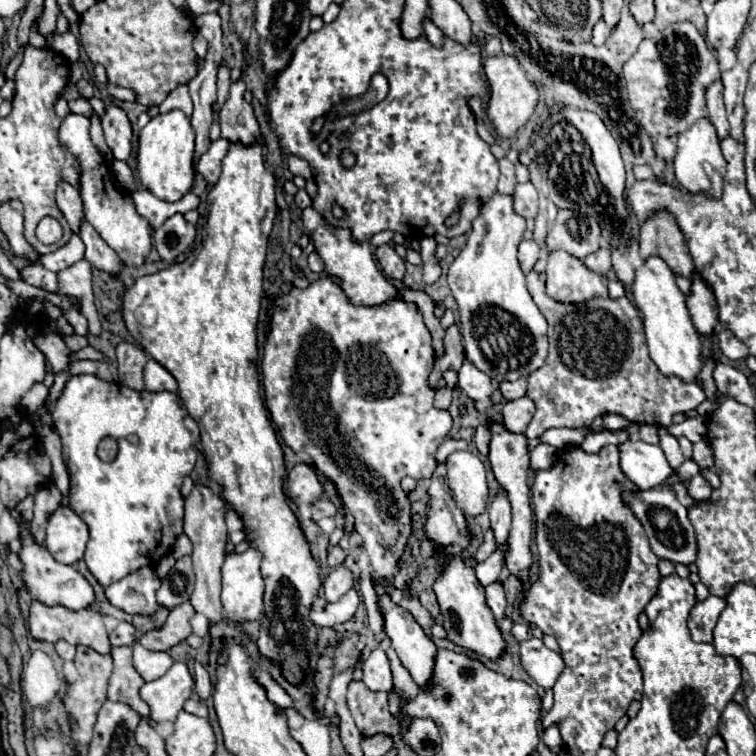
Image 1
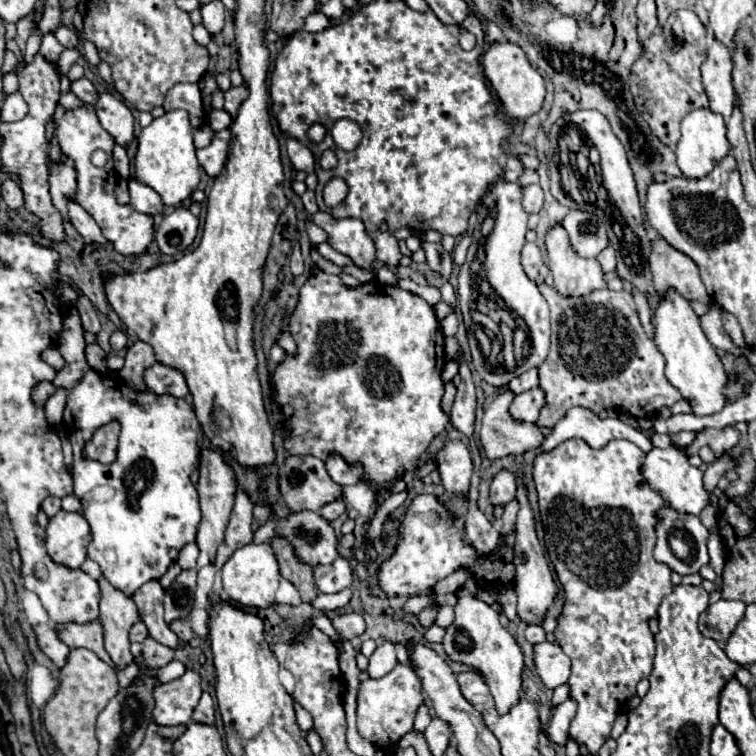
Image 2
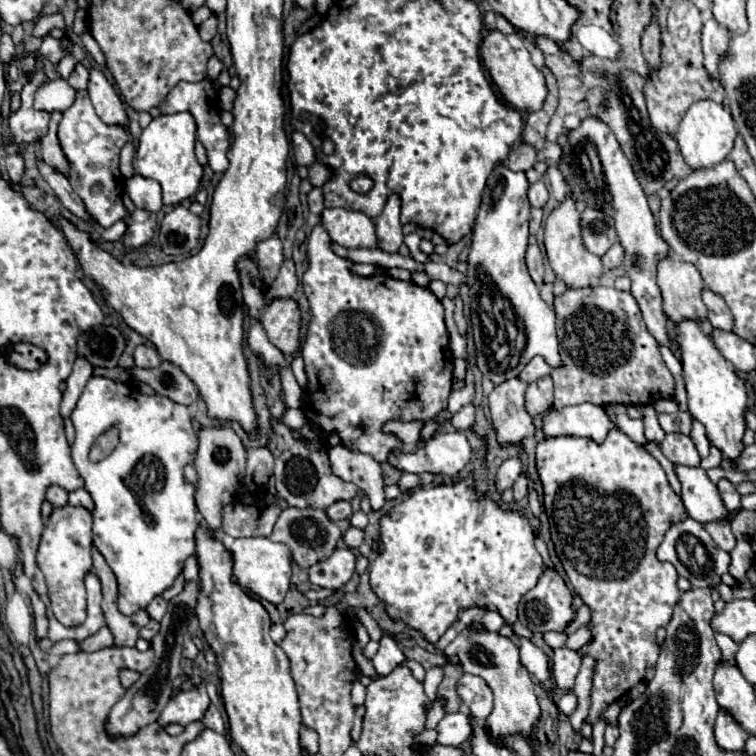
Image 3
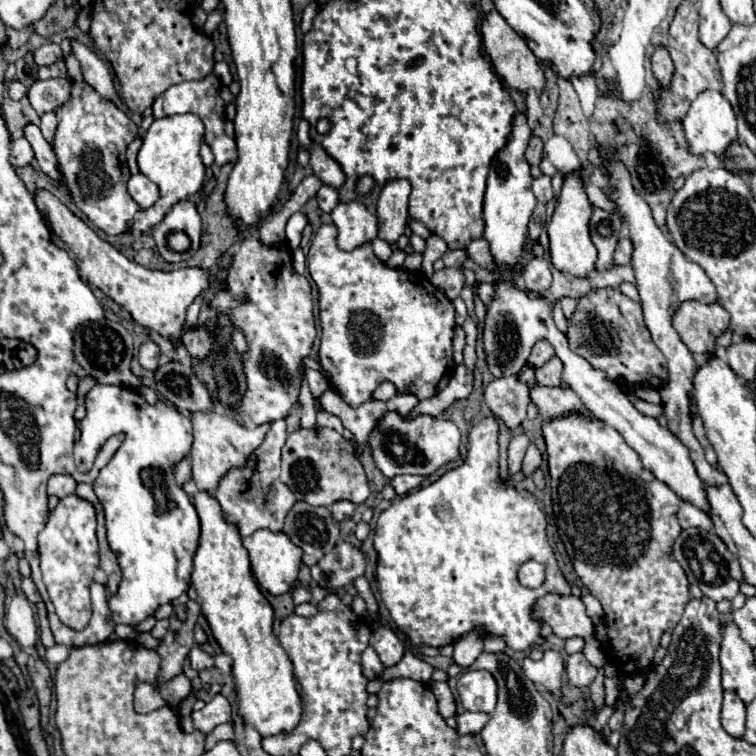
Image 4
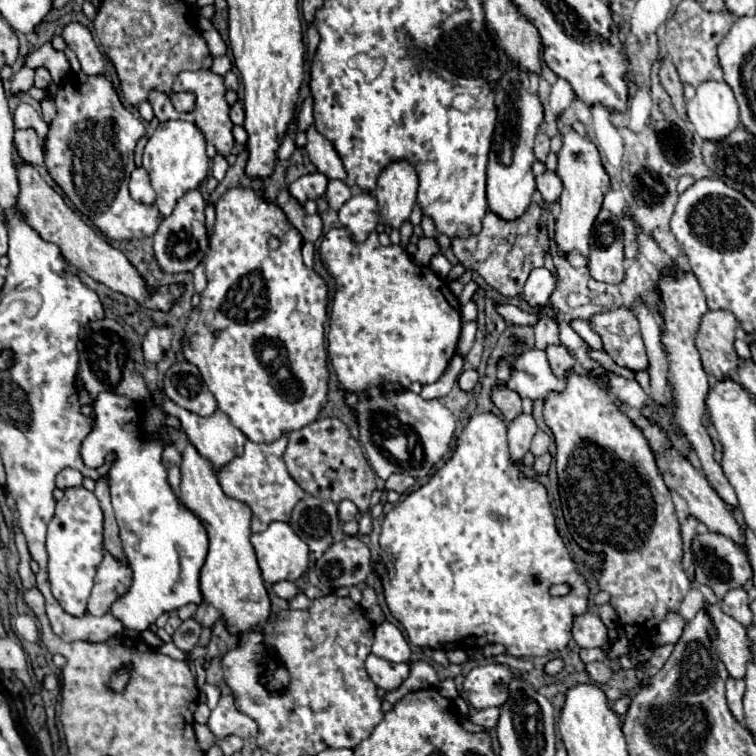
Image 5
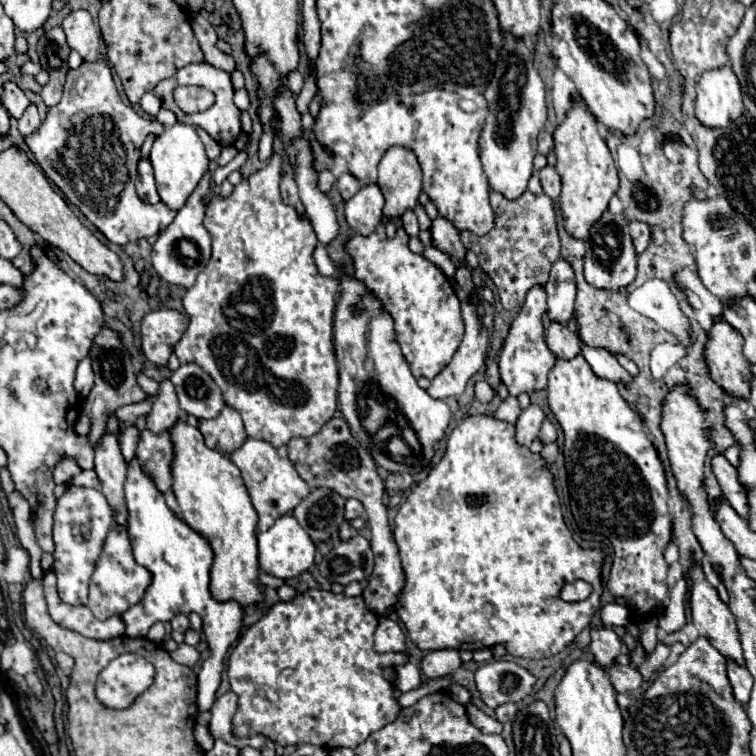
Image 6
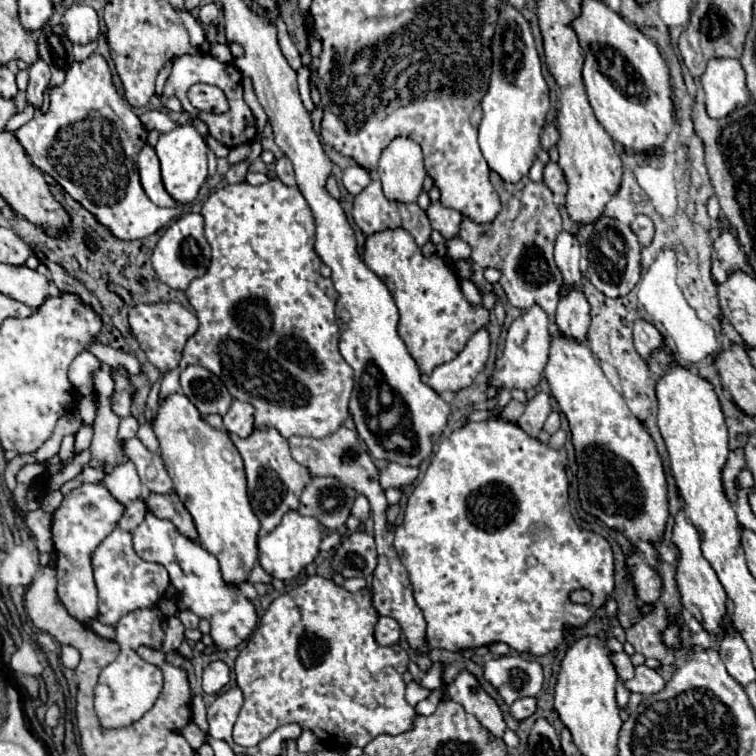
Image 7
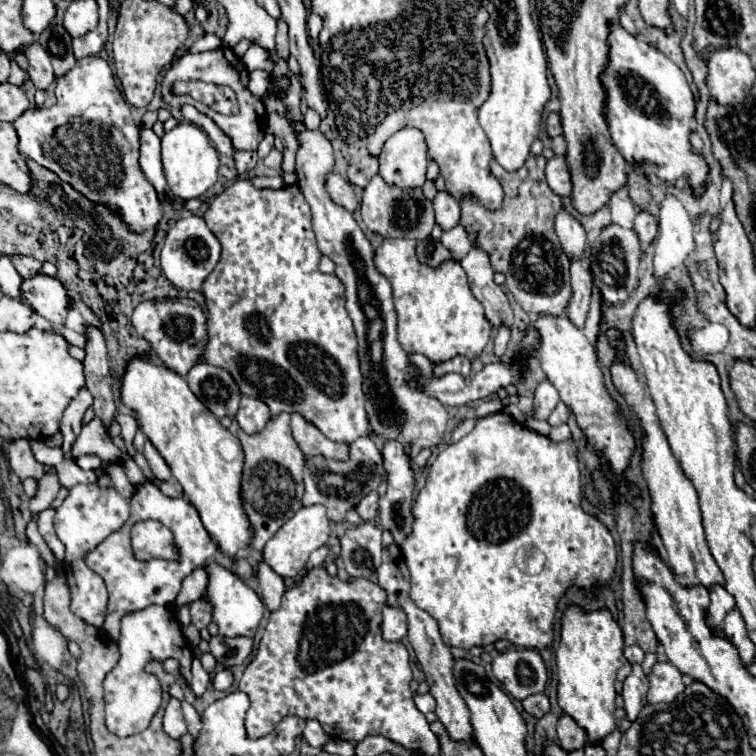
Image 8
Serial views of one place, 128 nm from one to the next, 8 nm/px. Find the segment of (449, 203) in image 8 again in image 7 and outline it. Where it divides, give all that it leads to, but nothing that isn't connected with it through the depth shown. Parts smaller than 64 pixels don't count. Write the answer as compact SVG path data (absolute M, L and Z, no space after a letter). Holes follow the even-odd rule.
M434 202L434 204L430 204L426 214L430 218L432 228L438 230L444 238L450 240L450 238L458 236L458 228L460 228L460 222L462 222L462 214L460 212L444 208L444 206L440 206L440 202Z

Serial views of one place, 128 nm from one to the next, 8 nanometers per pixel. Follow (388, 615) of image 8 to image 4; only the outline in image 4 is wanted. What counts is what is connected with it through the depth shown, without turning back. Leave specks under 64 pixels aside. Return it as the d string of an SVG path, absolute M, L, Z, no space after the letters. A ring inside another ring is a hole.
M380 626L380 628L372 634L370 644L376 648L376 652L378 652L378 656L380 656L380 662L382 662L384 666L394 666L394 664L398 664L400 658L402 658L402 654L404 654L402 642L400 642L398 636L396 636L390 628L386 628L386 626Z

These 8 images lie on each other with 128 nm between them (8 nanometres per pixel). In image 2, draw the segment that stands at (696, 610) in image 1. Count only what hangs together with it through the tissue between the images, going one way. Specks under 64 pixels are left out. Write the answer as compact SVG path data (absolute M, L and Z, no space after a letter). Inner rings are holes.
M718 600L710 604L698 618L698 628L702 636L712 640L726 640L728 632L736 626L736 620L744 616L744 602L738 600Z

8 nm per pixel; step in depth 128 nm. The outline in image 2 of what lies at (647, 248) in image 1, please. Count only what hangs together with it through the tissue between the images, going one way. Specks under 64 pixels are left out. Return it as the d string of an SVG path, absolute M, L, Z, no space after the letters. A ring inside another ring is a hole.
M656 238L652 242L648 264L654 276L656 292L660 292L664 284L672 284L672 288L676 288L686 300L698 300L704 304L712 300L700 280L694 260L672 248L664 238Z

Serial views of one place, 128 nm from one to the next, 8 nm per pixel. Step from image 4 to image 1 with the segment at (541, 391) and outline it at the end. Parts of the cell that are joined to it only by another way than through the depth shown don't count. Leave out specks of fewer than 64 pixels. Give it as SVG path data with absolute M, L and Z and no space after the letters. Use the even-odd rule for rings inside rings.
M594 432L594 434L588 434L586 438L584 438L584 442L582 442L582 450L586 452L586 454L596 454L602 446L606 446L606 444L618 444L620 440L628 440L630 438L630 434L628 432L620 432L620 434L616 434L616 432ZM540 444L538 448L534 448L530 452L530 470L540 472L540 470L548 470L552 468L554 460L559 459L558 449L548 444Z

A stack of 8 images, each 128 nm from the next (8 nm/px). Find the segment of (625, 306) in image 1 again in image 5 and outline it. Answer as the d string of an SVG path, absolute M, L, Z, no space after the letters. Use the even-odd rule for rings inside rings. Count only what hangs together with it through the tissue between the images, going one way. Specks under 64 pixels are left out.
M612 308L590 318L592 330L602 340L602 350L624 368L632 372L648 368L646 348L640 336L636 314L630 308Z

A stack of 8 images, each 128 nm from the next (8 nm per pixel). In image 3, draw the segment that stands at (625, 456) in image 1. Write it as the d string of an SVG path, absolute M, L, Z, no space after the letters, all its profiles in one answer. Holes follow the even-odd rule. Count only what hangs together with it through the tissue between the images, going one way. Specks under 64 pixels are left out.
M674 464L674 472L682 486L682 502L690 518L698 522L712 522L712 520L732 520L734 514L730 514L722 498L718 494L716 484L710 482L706 472L700 466L684 466Z

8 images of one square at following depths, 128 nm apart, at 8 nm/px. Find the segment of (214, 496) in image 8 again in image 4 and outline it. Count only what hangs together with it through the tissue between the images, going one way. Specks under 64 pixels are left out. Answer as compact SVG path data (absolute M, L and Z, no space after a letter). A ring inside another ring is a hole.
M208 492L192 496L200 518L200 542L194 554L192 586L198 592L202 614L206 616L212 636L222 652L232 658L236 680L236 714L250 724L262 738L280 732L292 732L300 722L300 694L292 674L292 662L278 638L272 634L274 612L262 596L248 564L236 526L226 524L220 516L220 504Z

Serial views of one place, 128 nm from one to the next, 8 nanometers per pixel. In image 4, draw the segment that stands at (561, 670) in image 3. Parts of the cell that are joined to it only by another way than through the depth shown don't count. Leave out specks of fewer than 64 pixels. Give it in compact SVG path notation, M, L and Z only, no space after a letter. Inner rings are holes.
M582 652L570 654L566 660L566 676L570 686L590 686L592 680L596 678L598 670L588 664Z

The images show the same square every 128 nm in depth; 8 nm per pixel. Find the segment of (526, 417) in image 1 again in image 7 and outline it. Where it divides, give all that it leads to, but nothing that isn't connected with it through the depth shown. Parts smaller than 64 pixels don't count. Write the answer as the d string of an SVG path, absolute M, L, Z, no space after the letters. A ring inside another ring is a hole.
M572 288L572 296L566 296L558 302L556 310L556 326L558 332L566 338L584 342L590 326L590 306L584 300L580 288Z

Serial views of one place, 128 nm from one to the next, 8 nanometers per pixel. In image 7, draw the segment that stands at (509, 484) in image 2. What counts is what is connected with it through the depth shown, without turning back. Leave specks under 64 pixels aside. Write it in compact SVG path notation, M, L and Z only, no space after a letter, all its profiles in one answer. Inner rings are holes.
M538 392L532 400L528 400L526 404L526 412L520 416L518 426L532 438L538 436L538 432L544 426L544 420L548 418L548 414L552 412L552 404L550 404L550 394Z

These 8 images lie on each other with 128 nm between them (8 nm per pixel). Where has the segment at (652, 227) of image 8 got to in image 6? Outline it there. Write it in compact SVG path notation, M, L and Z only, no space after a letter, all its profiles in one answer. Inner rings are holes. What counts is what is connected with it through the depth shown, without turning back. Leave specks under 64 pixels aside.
M630 222L630 236L634 242L636 254L642 254L650 242L650 228L644 222Z

